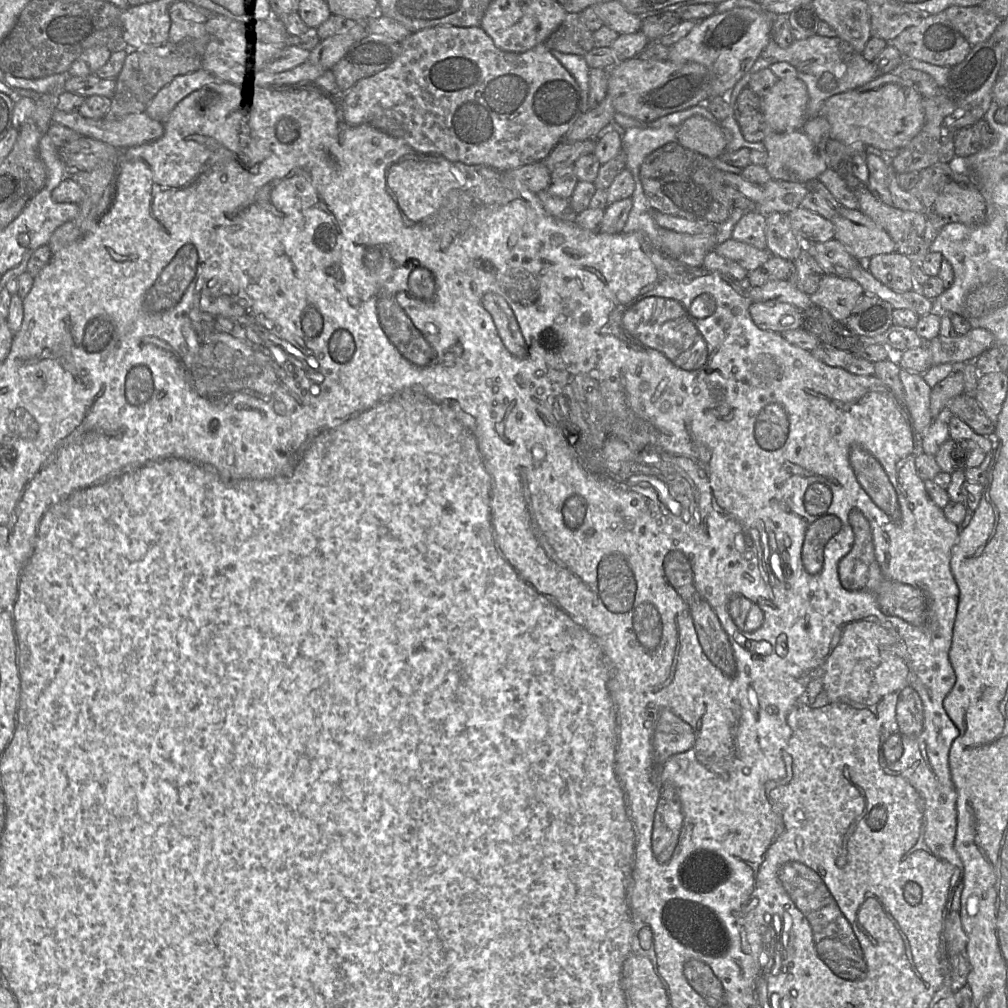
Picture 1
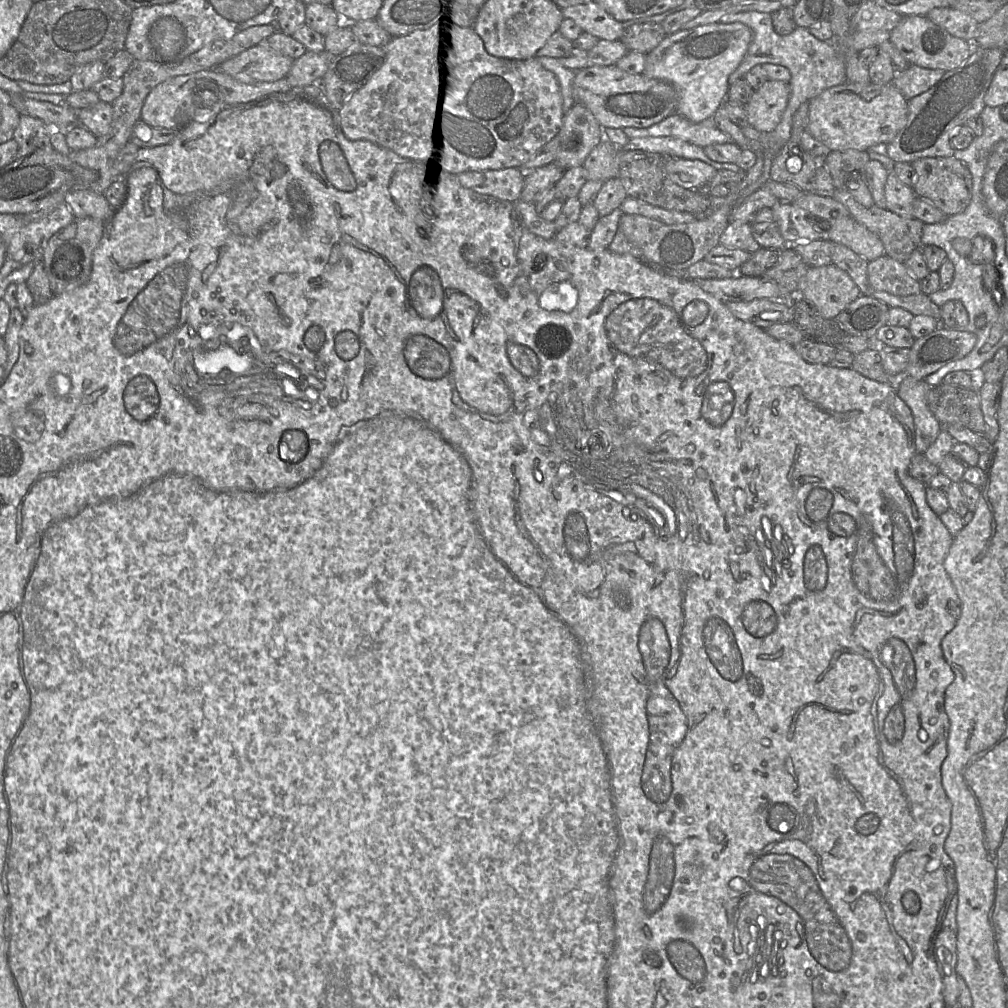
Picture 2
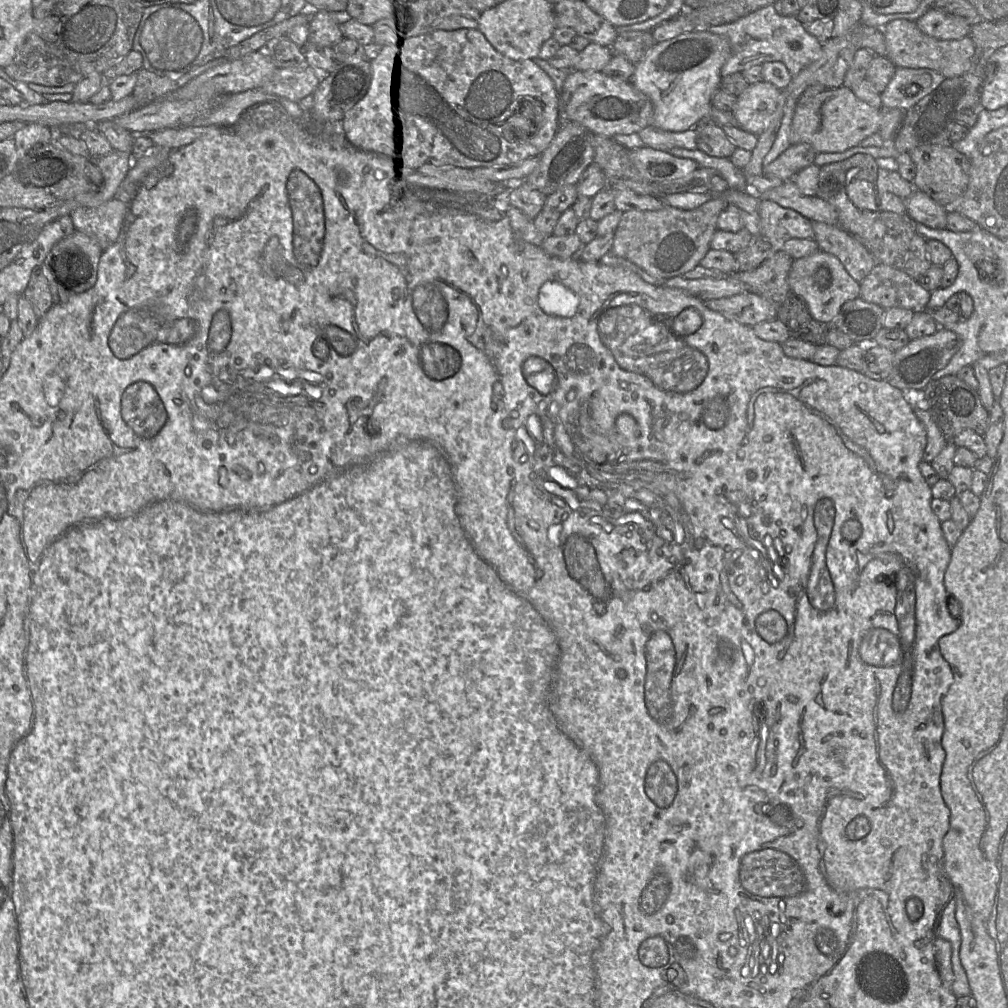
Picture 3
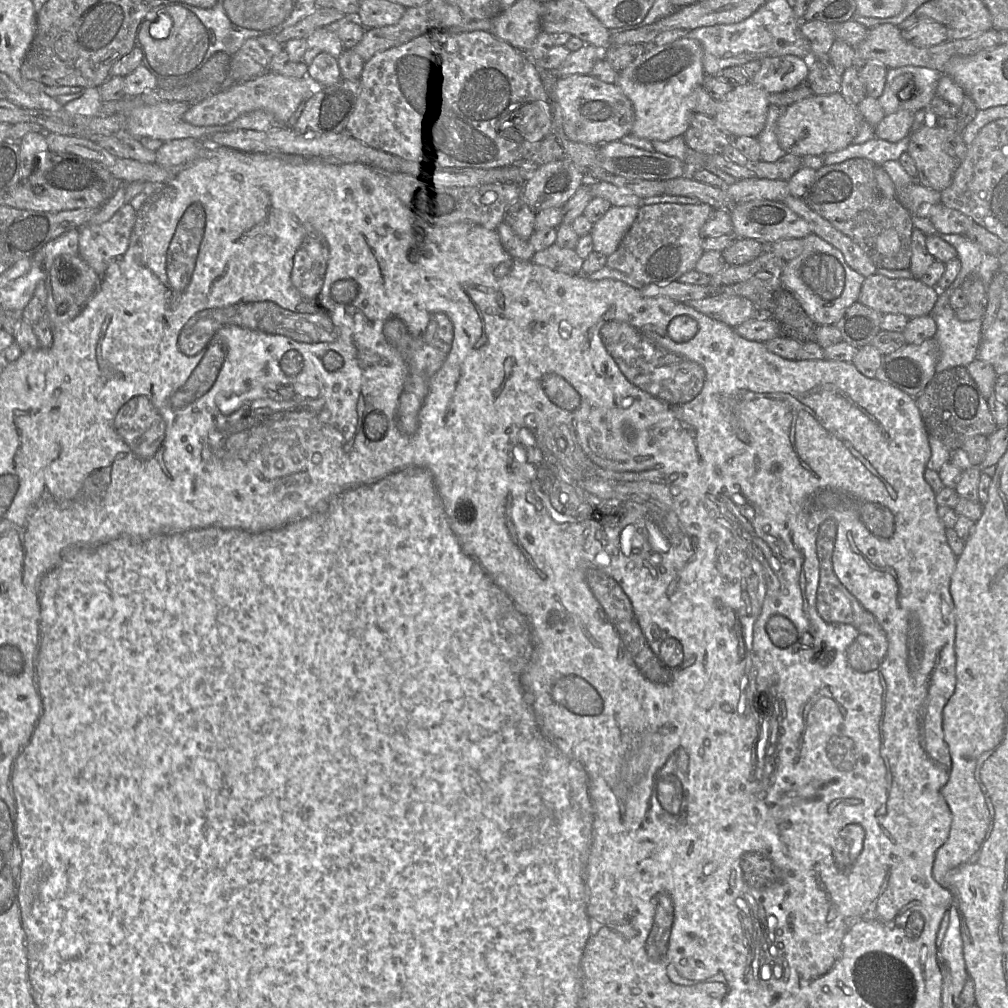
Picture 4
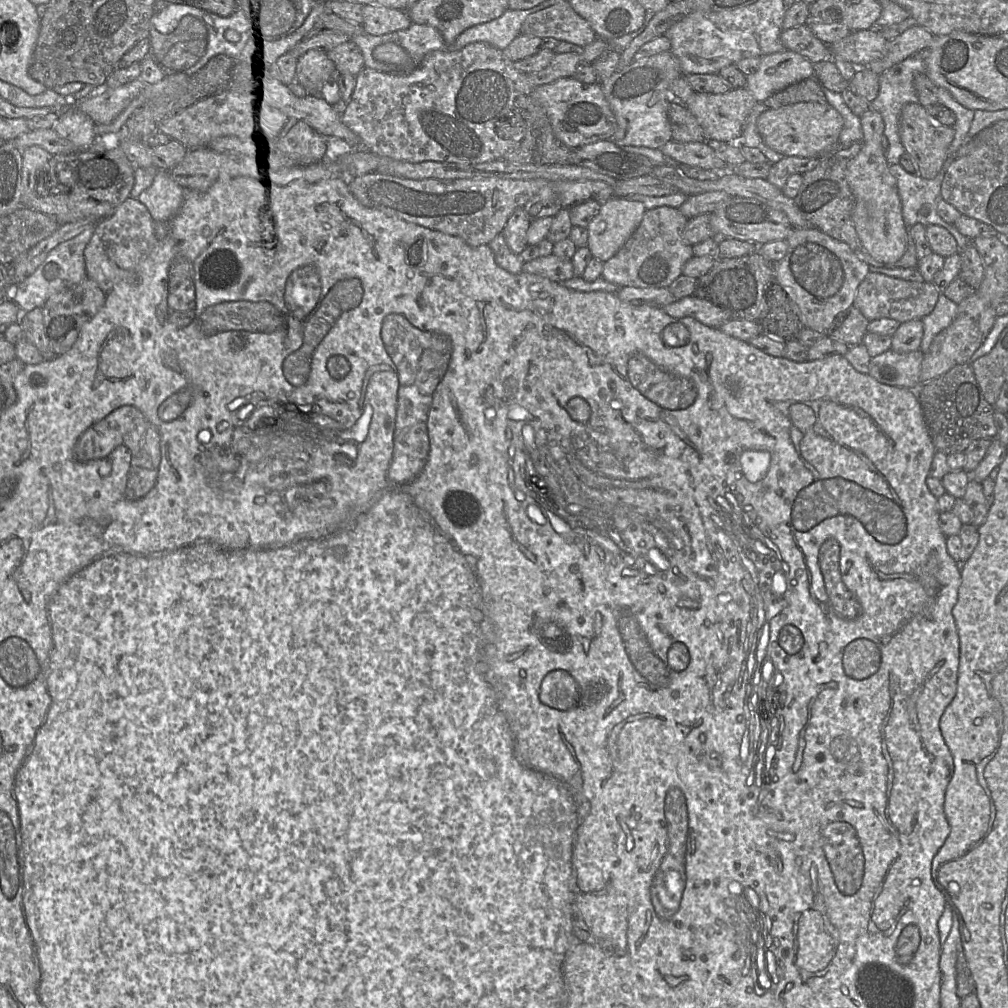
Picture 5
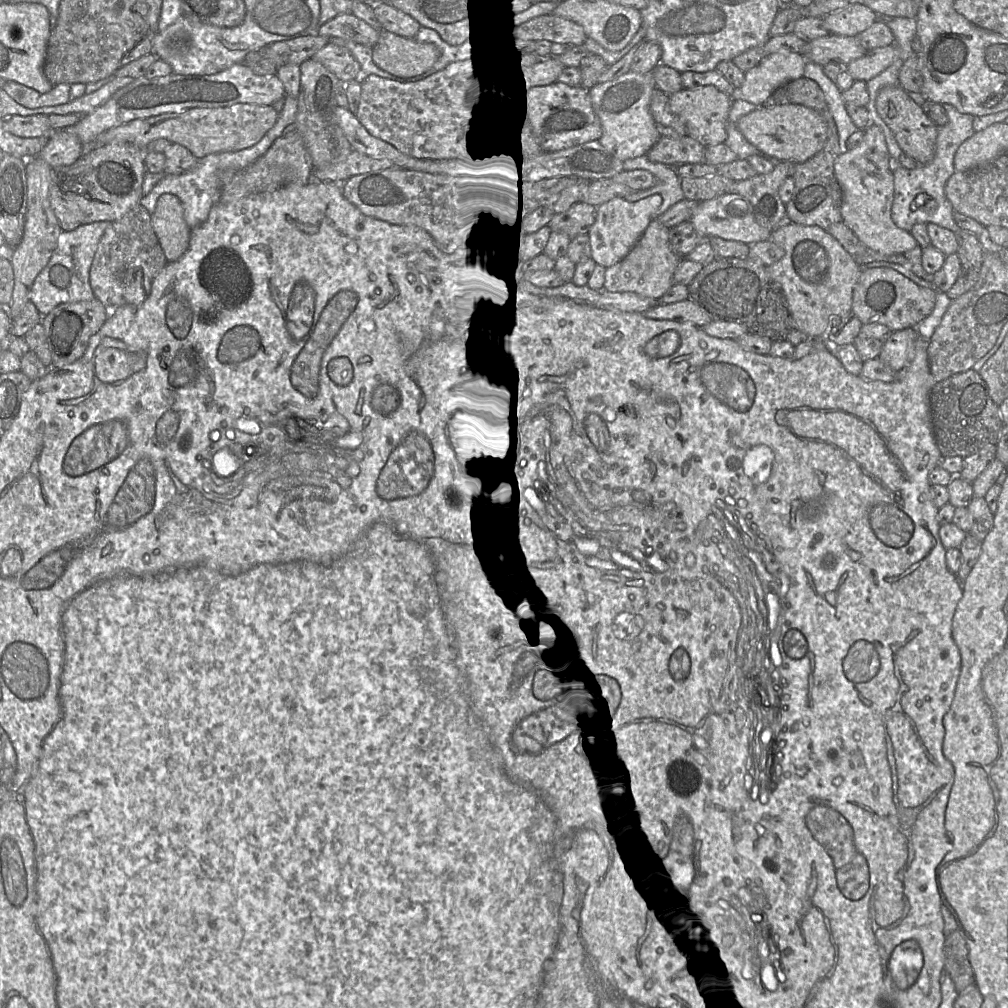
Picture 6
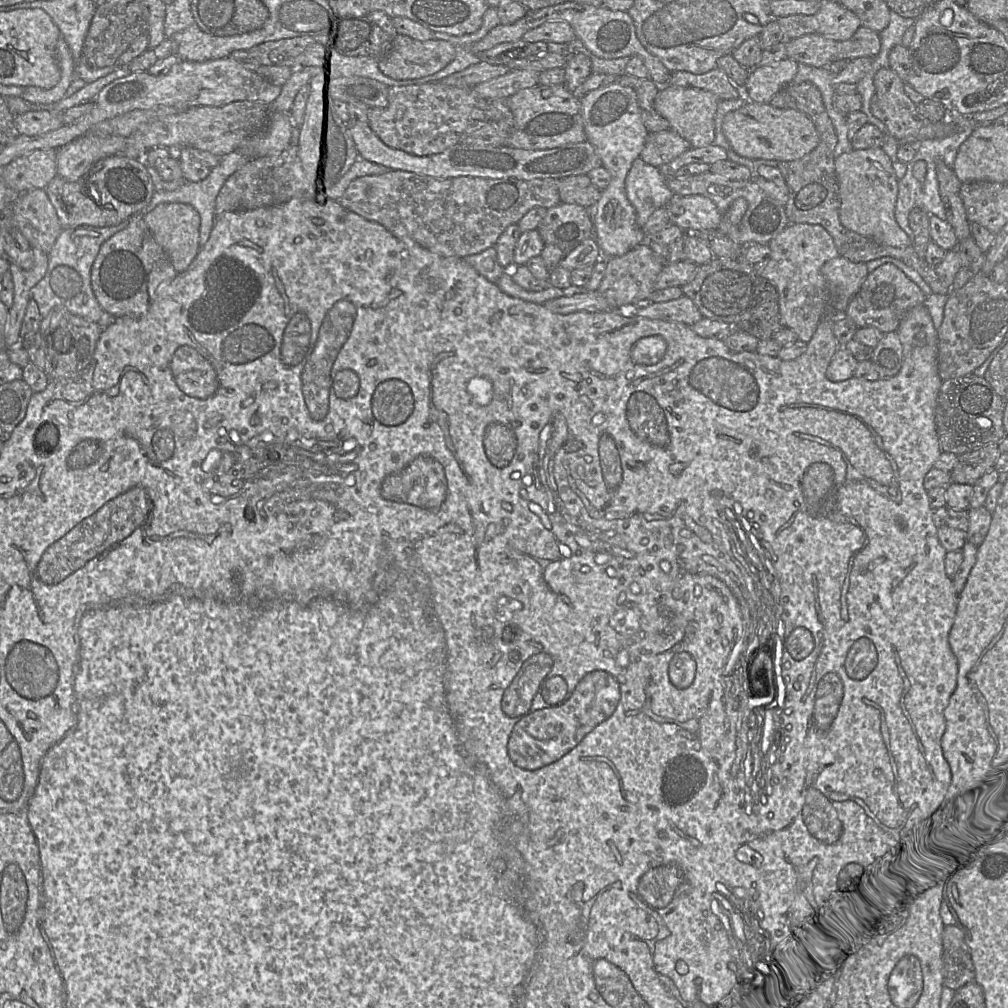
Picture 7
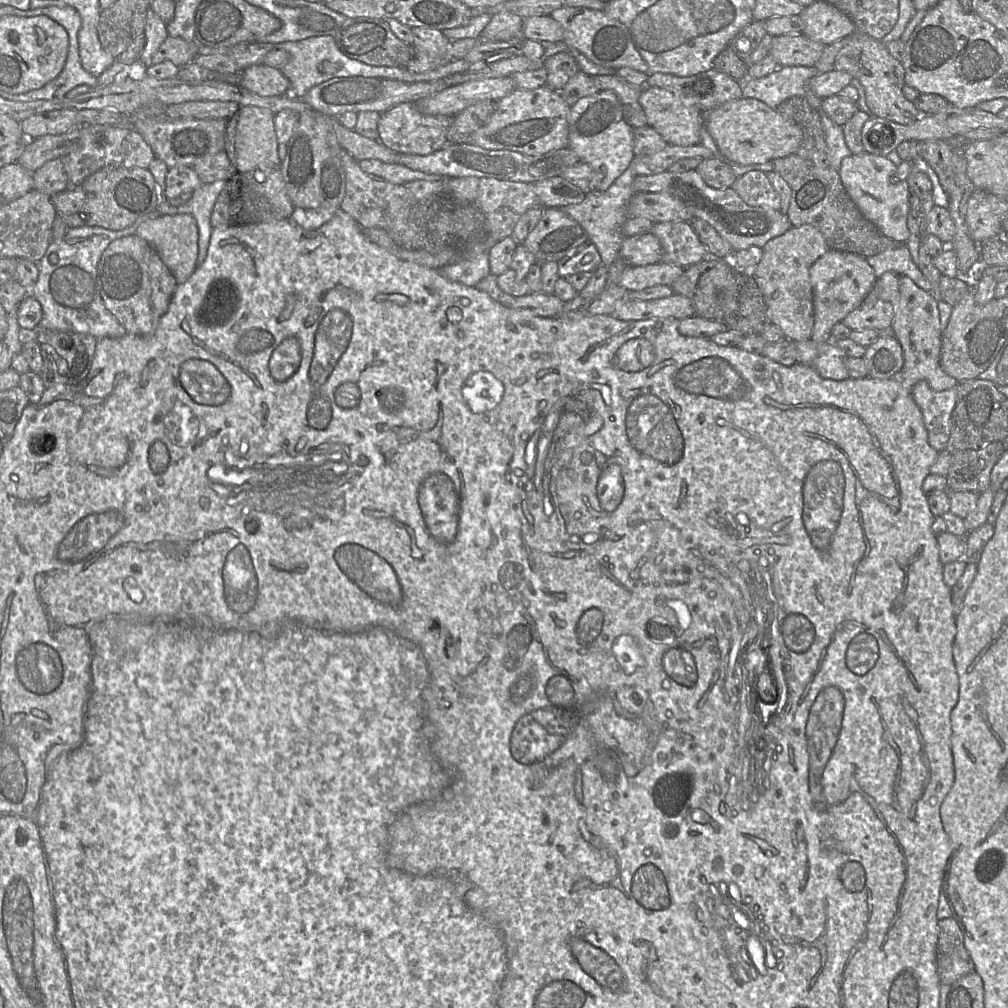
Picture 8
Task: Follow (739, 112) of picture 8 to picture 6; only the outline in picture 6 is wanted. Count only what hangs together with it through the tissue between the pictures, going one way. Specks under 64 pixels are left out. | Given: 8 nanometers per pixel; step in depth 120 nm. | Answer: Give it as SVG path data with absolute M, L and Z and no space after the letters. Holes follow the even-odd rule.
M799 104L760 106L742 116L738 120L737 126L748 142L781 162L805 162L817 154L827 140L827 125L821 115L809 107Z

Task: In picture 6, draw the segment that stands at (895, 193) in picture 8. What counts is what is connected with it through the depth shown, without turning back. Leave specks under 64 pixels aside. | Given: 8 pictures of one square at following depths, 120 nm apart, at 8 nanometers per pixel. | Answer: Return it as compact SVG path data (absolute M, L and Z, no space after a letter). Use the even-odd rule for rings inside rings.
M870 123L864 129L860 145L838 156L834 163L834 172L843 191L841 207L843 221L865 246L884 255L904 253L918 246L915 238L909 232L897 227L892 220L894 174L890 169L890 154L886 139L878 126Z

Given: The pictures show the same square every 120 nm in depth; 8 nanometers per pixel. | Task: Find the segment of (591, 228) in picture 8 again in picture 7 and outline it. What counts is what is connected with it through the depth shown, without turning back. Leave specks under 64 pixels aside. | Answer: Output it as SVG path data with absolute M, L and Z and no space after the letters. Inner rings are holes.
M636 158L625 178L625 192L636 211L636 222L643 227L649 216L657 209L666 206L674 194L668 188L668 178L659 168Z

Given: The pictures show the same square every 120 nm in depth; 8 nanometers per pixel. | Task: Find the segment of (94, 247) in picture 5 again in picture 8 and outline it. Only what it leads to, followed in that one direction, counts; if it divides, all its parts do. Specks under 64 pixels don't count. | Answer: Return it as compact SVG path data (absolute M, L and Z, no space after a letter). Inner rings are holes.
M136 234L113 240L101 255L97 265L97 287L103 303L124 327L126 334L152 334L160 318L167 312L177 285L176 278L156 250Z

